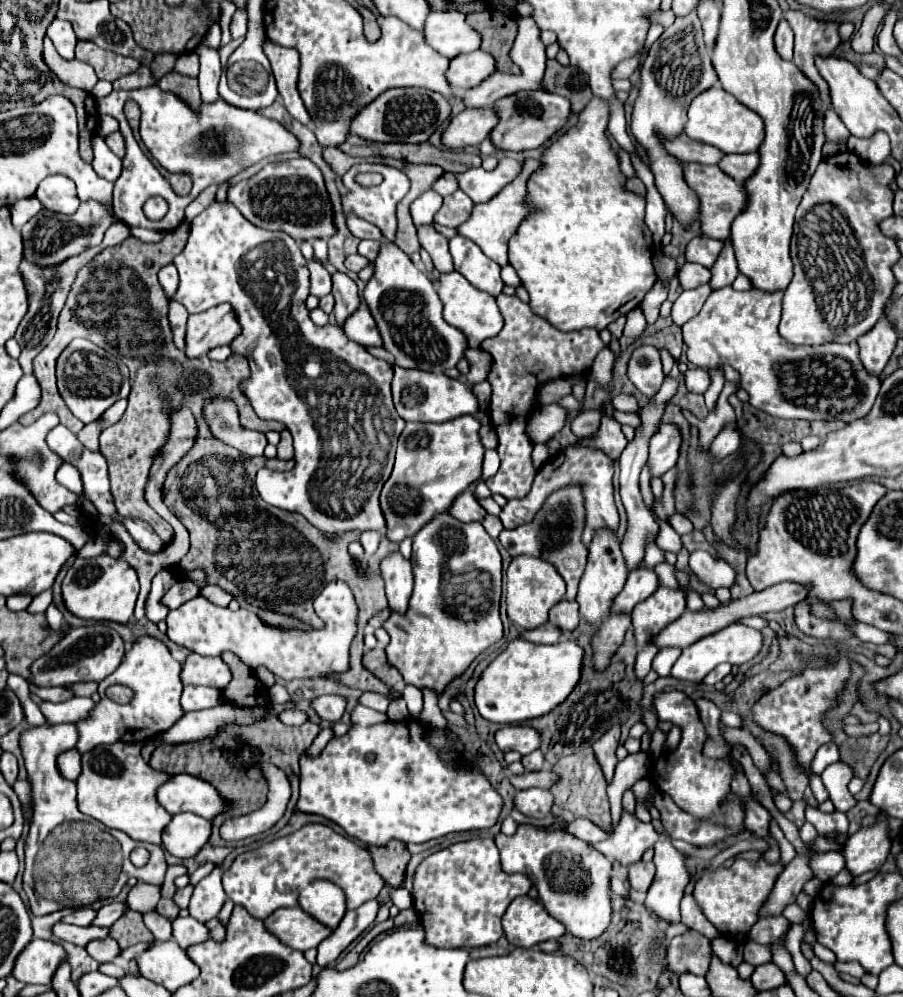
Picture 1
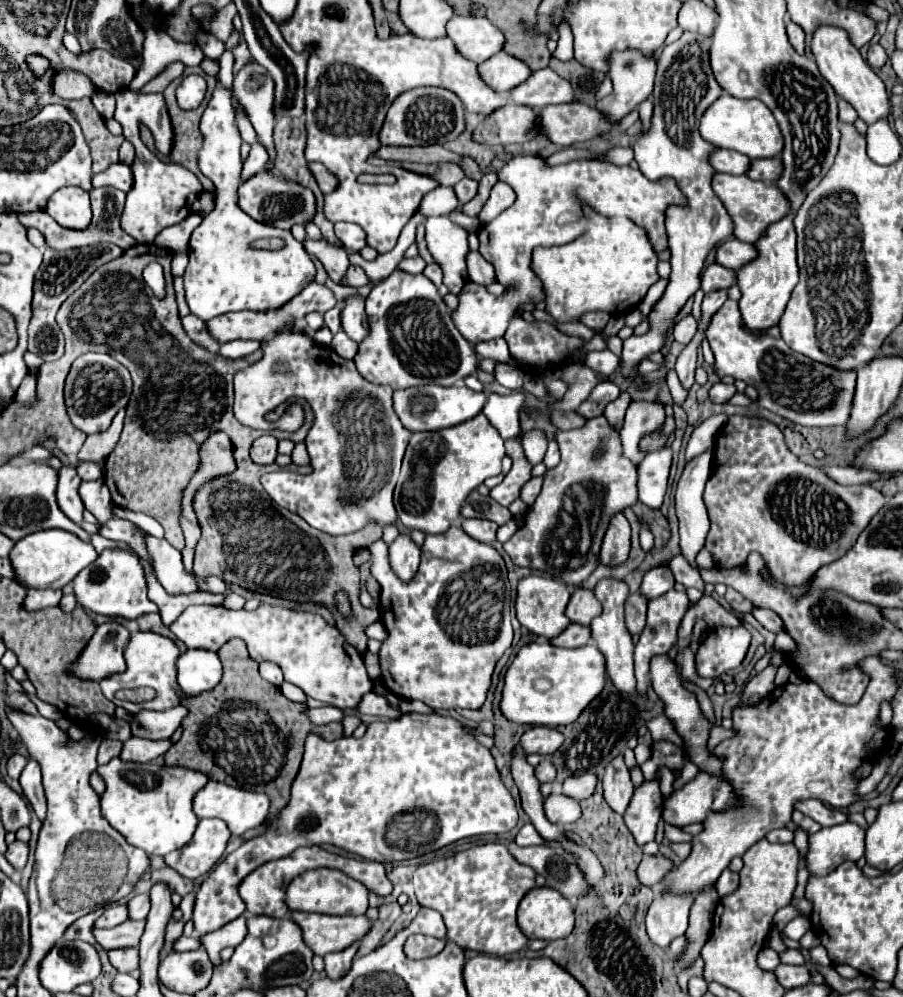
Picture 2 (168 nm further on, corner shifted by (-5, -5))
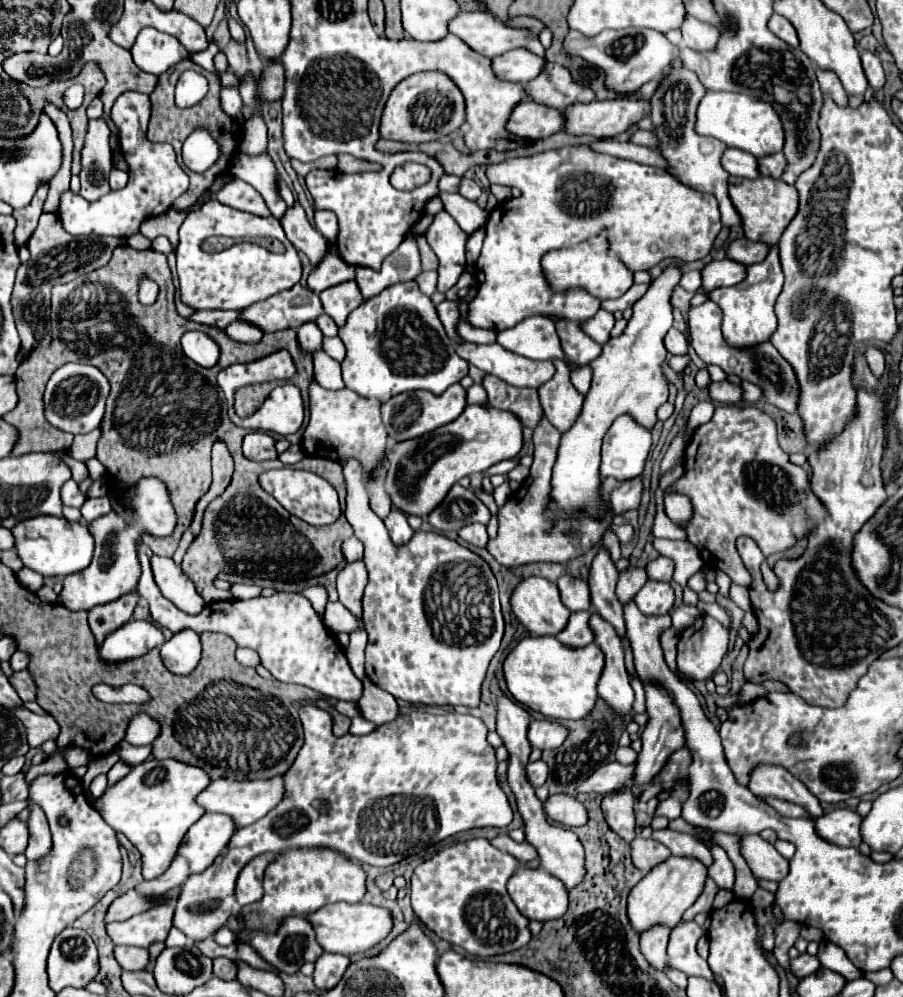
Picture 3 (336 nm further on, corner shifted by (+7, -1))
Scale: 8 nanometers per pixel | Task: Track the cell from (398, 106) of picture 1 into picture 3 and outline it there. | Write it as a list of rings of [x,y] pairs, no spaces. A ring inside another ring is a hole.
[[[440,71],[414,73],[394,87],[384,107],[380,135],[384,139],[394,139],[404,143],[434,141],[456,131],[466,121],[464,117],[466,117],[464,95],[446,73]]]

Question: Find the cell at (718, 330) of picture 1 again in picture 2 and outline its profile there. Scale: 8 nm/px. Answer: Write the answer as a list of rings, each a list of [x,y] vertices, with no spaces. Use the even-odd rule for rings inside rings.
[[[728,299],[710,319],[706,337],[714,351],[714,371],[718,377],[732,375],[758,389],[758,405],[806,427],[846,425],[850,419],[856,371],[840,371],[832,365],[816,363],[794,353],[780,337],[778,325],[764,331],[750,331],[742,321],[736,301]]]

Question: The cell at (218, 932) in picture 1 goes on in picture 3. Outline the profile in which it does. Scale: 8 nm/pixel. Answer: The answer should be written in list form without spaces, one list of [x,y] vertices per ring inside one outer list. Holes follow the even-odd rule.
[[[216,957],[214,959],[214,975],[220,979],[234,979],[236,977],[234,961],[230,961],[226,957]]]

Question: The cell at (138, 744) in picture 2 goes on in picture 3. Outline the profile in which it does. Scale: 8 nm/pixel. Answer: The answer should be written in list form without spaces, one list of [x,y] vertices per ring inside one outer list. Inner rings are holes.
[[[118,761],[118,763],[108,771],[108,785],[118,783],[124,775],[128,775],[128,771],[130,771],[130,767],[126,767],[124,761]]]

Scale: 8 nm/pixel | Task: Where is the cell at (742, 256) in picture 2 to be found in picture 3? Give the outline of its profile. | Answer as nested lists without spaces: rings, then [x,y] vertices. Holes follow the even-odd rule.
[[[736,239],[726,247],[726,251],[728,251],[728,257],[734,261],[744,263],[744,265],[754,265],[754,263],[760,263],[766,259],[770,245],[760,243],[760,241],[756,243],[750,239]]]

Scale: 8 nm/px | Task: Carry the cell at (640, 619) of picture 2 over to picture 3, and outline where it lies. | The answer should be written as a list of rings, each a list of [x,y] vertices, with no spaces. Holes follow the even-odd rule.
[[[634,567],[630,571],[622,571],[620,573],[620,581],[616,587],[616,595],[622,603],[628,603],[630,599],[634,599],[634,595],[638,593],[638,589],[648,581],[646,569],[644,567]]]

